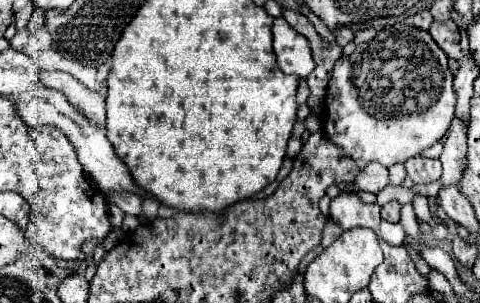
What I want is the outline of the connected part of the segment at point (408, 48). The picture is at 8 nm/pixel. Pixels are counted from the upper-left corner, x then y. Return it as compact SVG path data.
M393 25L381 29L375 39L359 43L351 55L343 55L335 63L323 101L321 129L325 137L343 151L343 157L353 159L361 169L373 161L391 167L437 143L449 129L455 103L457 95L453 93L453 73L449 73L447 57L443 49L435 45L429 31L411 25Z

